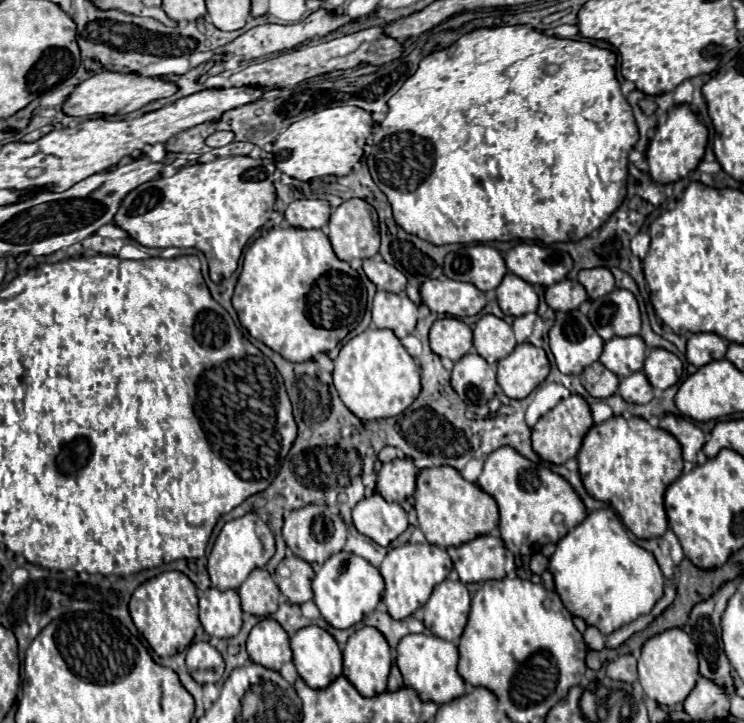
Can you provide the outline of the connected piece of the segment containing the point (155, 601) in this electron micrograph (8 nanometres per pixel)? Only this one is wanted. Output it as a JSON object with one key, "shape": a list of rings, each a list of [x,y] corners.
{"shape":[[[166,571],[146,583],[142,583],[130,599],[130,615],[136,629],[144,635],[148,645],[154,649],[158,657],[170,657],[184,651],[192,639],[198,621],[198,597],[196,585],[180,571]]]}

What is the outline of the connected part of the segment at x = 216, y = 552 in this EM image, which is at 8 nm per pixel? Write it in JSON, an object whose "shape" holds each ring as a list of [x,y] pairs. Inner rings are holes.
{"shape":[[[246,513],[240,519],[228,521],[214,547],[212,553],[208,557],[208,575],[212,581],[212,587],[220,589],[220,591],[228,591],[228,589],[238,589],[240,583],[244,583],[244,579],[258,567],[264,567],[276,553],[276,545],[274,545],[274,535],[268,529],[268,525],[256,515],[256,513]]]}

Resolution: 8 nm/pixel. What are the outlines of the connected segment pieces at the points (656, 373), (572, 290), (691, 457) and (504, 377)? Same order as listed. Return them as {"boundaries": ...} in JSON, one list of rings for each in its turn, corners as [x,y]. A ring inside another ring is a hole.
{"boundaries":[[[[652,349],[644,361],[644,373],[652,387],[664,391],[682,379],[684,365],[674,353],[666,349]]],[[[564,279],[546,289],[546,303],[554,311],[574,311],[584,301],[588,301],[584,287],[580,287],[580,283],[572,279]]],[[[666,415],[660,419],[660,429],[672,433],[680,445],[682,445],[682,455],[684,455],[684,461],[690,461],[690,463],[696,463],[696,455],[698,451],[702,451],[704,443],[706,443],[706,437],[704,433],[690,421],[686,419],[678,419],[674,415]]],[[[522,343],[498,361],[498,385],[510,399],[526,399],[550,373],[544,349]]]]}

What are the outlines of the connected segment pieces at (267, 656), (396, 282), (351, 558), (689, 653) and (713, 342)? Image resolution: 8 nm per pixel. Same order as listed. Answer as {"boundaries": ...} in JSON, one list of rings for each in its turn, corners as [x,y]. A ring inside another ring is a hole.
{"boundaries":[[[[262,619],[248,635],[246,641],[248,655],[254,663],[280,671],[280,667],[292,661],[292,651],[286,631],[276,623],[276,619]]],[[[380,255],[364,261],[366,277],[382,291],[402,293],[406,289],[406,277],[392,265],[388,265]]],[[[340,551],[332,555],[316,573],[316,577],[312,579],[312,591],[314,591],[314,603],[318,605],[326,623],[332,625],[334,629],[348,629],[360,623],[366,613],[376,609],[384,593],[384,579],[380,571],[372,567],[366,559],[354,553]]],[[[668,629],[660,635],[654,635],[648,639],[642,647],[642,655],[638,659],[638,677],[644,693],[658,701],[660,705],[678,705],[682,703],[696,681],[700,679],[698,675],[698,651],[690,635],[682,629]]],[[[694,333],[688,339],[686,359],[692,365],[702,367],[704,363],[712,363],[712,359],[724,359],[726,349],[728,349],[728,345],[720,335],[716,335],[716,333]]]]}

